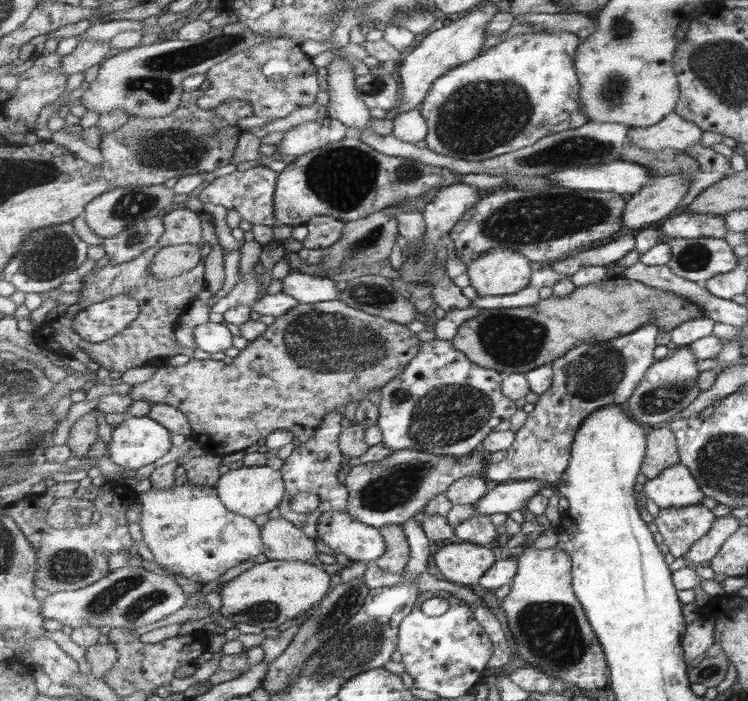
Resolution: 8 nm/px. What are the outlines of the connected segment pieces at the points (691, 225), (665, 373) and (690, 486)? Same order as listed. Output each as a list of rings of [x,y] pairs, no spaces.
[[[679,211],[661,225],[664,238],[725,238],[725,219],[713,214]]]
[[[689,346],[677,347],[671,357],[655,361],[636,392],[624,403],[623,410],[627,410],[635,422],[654,427],[671,421],[674,416],[681,415],[681,412],[687,411],[687,408],[702,393],[699,389],[699,374],[702,371],[698,365],[699,361],[700,358]]]
[[[682,463],[666,469],[658,478],[649,479],[643,494],[659,509],[701,505],[706,497],[696,476]]]

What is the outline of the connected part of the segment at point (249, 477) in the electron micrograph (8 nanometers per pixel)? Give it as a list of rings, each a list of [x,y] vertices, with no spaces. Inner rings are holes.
[[[242,466],[233,471],[227,471],[221,476],[216,490],[221,501],[229,510],[245,516],[255,518],[261,514],[269,514],[271,510],[279,508],[285,501],[286,486],[284,476],[280,470],[273,470],[271,466]]]

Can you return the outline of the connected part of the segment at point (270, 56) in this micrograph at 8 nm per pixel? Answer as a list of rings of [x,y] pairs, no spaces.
[[[287,37],[272,38],[246,48],[207,72],[205,76],[212,86],[198,100],[199,106],[215,108],[230,98],[238,98],[248,102],[254,114],[261,118],[274,120],[288,117],[295,110],[312,105],[321,92],[317,66],[311,59],[296,41]]]

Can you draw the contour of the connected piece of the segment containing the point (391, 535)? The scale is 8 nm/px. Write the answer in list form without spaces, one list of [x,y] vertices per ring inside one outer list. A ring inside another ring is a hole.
[[[393,523],[383,525],[379,529],[381,534],[384,534],[388,545],[387,553],[376,564],[384,572],[403,575],[411,560],[411,548],[404,526]]]

